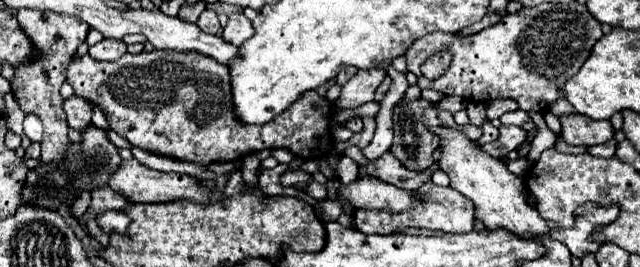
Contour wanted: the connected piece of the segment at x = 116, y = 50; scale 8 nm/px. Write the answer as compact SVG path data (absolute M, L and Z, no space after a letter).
M104 38L102 42L90 46L90 56L96 60L116 60L126 52L126 44L118 38Z

